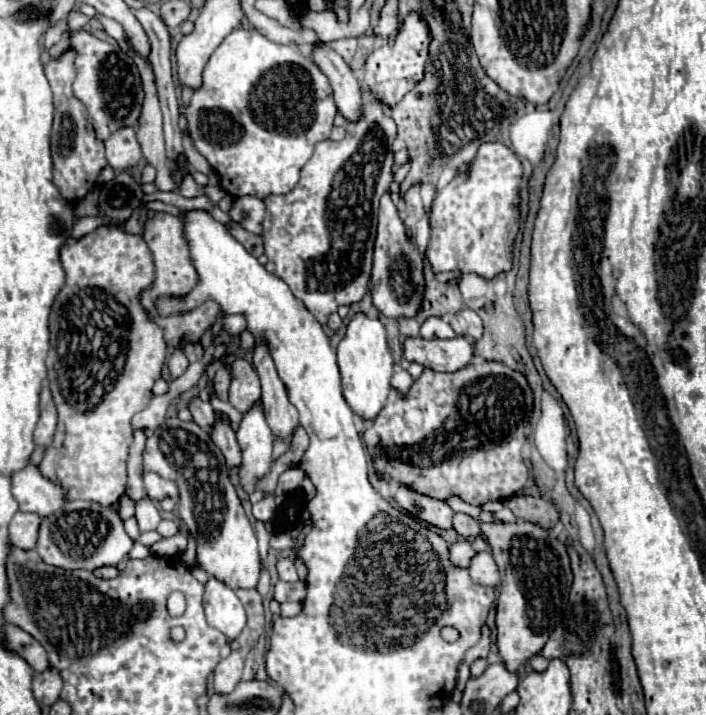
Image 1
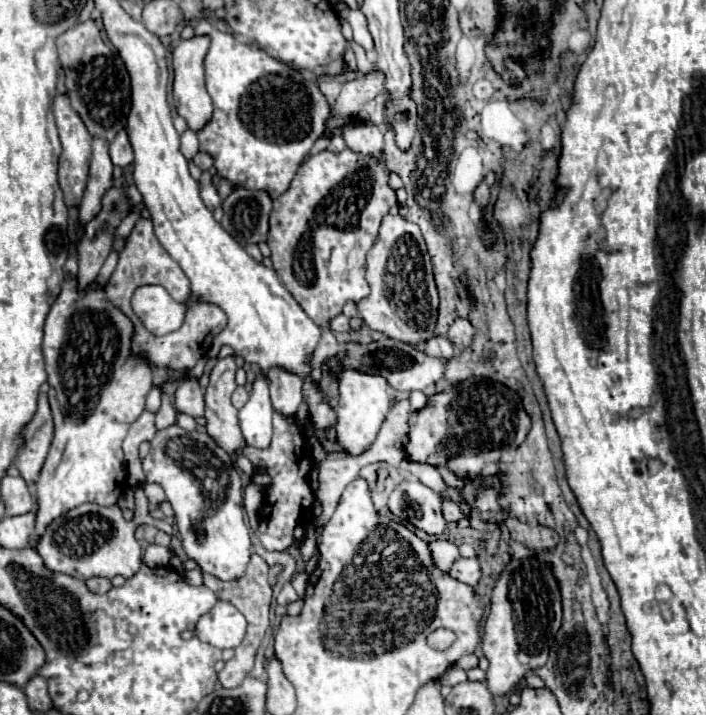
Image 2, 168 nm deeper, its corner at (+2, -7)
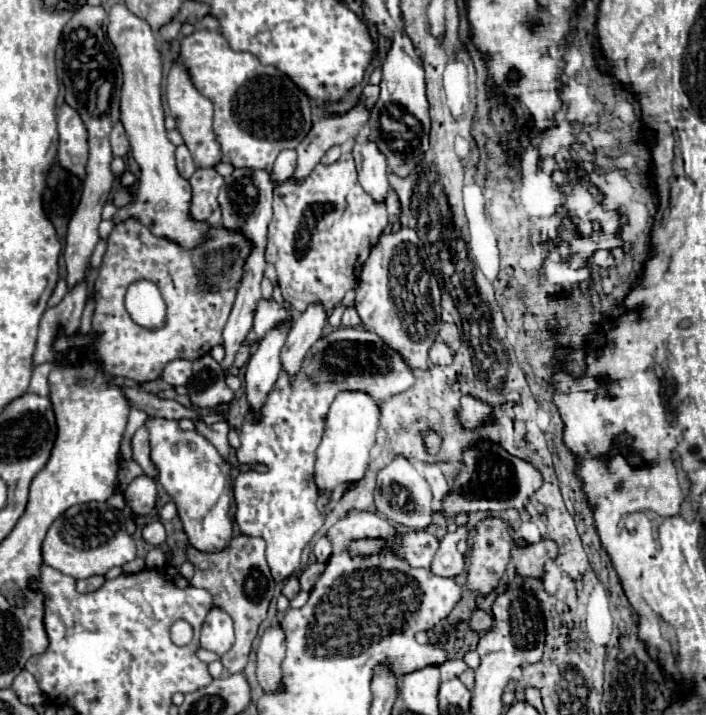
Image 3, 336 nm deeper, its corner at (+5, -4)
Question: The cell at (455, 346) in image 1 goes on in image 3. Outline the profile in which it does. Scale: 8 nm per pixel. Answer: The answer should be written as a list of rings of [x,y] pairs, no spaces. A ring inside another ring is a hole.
[[[338,328],[332,334],[322,336],[312,346],[296,382],[288,382],[288,378],[284,378],[284,372],[280,374],[280,378],[276,380],[276,386],[270,390],[266,398],[264,410],[260,410],[260,422],[256,422],[252,414],[246,416],[240,430],[242,446],[236,450],[236,456],[240,464],[264,464],[268,470],[244,472],[236,478],[234,482],[236,524],[242,534],[260,536],[266,540],[266,556],[268,556],[268,566],[270,566],[274,582],[286,580],[300,566],[302,548],[312,540],[312,536],[324,524],[324,518],[316,510],[318,488],[314,482],[314,466],[316,466],[316,448],[324,432],[326,414],[336,394],[340,390],[364,390],[372,394],[376,400],[384,400],[388,396],[394,396],[398,392],[412,388],[414,382],[416,382],[416,376],[414,376],[414,370],[408,366],[408,362],[400,356],[400,352],[390,348],[376,332],[366,330],[366,328]]]

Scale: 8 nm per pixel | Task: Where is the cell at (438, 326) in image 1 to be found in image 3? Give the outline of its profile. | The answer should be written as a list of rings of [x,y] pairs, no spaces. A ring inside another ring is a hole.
[[[436,340],[436,342],[432,344],[432,348],[430,348],[430,362],[432,362],[432,364],[450,364],[450,362],[452,362],[452,352],[450,352],[450,348],[448,348],[444,342]]]

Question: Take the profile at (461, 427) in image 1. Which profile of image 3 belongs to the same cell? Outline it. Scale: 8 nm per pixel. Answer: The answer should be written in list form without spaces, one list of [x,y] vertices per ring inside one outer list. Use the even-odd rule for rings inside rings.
[[[466,394],[460,400],[458,418],[466,430],[474,430],[478,426],[486,426],[486,424],[494,422],[494,408],[490,404],[486,404],[484,400]]]

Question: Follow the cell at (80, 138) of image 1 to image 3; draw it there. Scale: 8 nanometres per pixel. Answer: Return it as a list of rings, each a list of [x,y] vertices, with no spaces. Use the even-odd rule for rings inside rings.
[[[62,104],[56,112],[60,146],[58,146],[58,164],[74,174],[76,178],[84,180],[84,168],[88,162],[88,134],[82,118],[74,108]]]

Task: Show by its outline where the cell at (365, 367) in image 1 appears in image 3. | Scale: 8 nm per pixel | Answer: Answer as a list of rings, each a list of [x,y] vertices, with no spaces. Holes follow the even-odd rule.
[[[342,390],[328,412],[324,438],[316,450],[316,486],[320,490],[334,490],[338,484],[360,480],[368,466],[368,454],[378,428],[380,404],[362,390]]]

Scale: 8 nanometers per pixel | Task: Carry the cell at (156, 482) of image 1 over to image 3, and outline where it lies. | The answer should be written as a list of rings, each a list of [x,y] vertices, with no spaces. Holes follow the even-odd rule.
[[[146,474],[134,478],[126,492],[124,492],[124,498],[130,502],[132,510],[134,510],[134,516],[142,516],[142,514],[150,514],[154,510],[154,502],[156,502],[156,496],[158,496],[158,486],[152,478],[148,478]]]

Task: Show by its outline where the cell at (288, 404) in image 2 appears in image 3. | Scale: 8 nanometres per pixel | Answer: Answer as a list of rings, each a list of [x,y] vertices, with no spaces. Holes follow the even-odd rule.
[[[308,306],[308,310],[294,320],[292,330],[280,352],[282,370],[290,376],[290,380],[298,376],[308,350],[314,346],[314,342],[322,338],[326,318],[328,314],[322,306]]]

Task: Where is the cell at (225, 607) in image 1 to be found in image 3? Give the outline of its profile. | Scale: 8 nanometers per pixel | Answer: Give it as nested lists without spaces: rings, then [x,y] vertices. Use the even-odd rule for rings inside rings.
[[[214,606],[208,612],[208,618],[202,626],[200,644],[202,648],[222,656],[232,648],[232,642],[234,642],[234,620],[222,608]]]

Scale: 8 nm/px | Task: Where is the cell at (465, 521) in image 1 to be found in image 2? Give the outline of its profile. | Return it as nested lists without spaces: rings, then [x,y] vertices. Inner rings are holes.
[[[443,499],[443,515],[451,523],[457,523],[457,521],[463,519],[463,513],[461,513],[459,505],[455,501],[451,501],[451,499]]]

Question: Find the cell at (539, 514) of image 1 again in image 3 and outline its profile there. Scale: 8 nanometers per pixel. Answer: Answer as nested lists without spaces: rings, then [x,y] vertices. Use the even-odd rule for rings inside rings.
[[[540,540],[538,544],[516,546],[512,550],[512,560],[520,576],[544,576],[544,560],[558,554],[558,544],[554,540]]]

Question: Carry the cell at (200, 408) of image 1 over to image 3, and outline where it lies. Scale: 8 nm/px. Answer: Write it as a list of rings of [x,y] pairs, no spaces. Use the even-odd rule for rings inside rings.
[[[190,360],[170,362],[162,372],[164,382],[168,382],[170,386],[186,386],[190,376],[192,376],[192,362]]]

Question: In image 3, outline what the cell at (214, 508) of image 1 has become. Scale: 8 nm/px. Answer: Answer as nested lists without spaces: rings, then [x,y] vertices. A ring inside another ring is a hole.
[[[148,418],[146,428],[150,430],[150,460],[158,468],[156,482],[176,504],[182,528],[188,536],[188,544],[198,552],[224,550],[234,538],[230,520],[230,466],[204,436],[200,436],[196,430],[180,430],[176,420]]]

